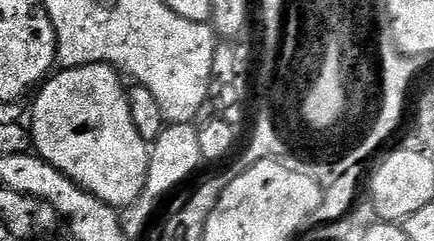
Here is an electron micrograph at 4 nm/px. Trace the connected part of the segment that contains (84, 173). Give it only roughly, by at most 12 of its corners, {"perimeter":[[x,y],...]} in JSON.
{"perimeter":[[110,64],[37,89],[32,148],[109,208],[151,149]]}

